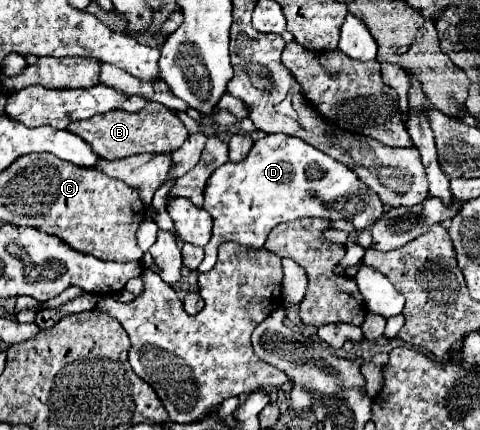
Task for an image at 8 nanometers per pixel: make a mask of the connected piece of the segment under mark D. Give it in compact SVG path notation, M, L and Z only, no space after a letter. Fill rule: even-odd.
M265 134L259 140L255 140L255 144L253 144L251 152L245 156L245 160L241 160L241 162L229 160L229 164L223 164L221 168L217 168L211 174L211 178L207 180L203 208L213 218L213 236L211 236L209 244L205 246L205 258L197 268L199 272L207 272L215 266L217 248L223 242L237 242L247 248L263 248L269 232L277 224L287 222L287 220L297 220L297 218L305 218L305 216L321 216L327 220L343 218L343 220L349 220L355 226L355 230L359 232L359 230L365 230L371 224L375 224L379 220L379 216L383 214L379 196L375 196L375 192L371 192L371 188L367 188L367 184L363 184L355 176L355 172L345 168L345 164L325 156L317 148L309 146L307 142L303 142L295 136L287 136L287 134Z

